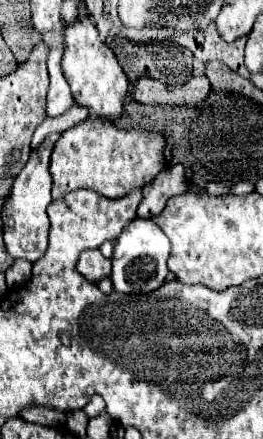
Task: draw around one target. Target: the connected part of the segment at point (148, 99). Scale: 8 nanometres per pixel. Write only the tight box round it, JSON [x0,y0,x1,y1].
[133,77,211,107]

